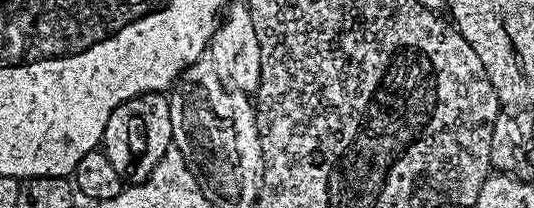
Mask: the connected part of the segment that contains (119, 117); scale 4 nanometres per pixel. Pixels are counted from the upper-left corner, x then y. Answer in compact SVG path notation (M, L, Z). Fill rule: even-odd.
M144 92L130 100L124 100L115 110L111 110L111 118L107 118L107 126L103 130L100 147L111 158L111 166L119 173L126 185L142 184L149 177L151 170L159 166L159 158L167 154L173 143L171 130L171 106L165 92Z

